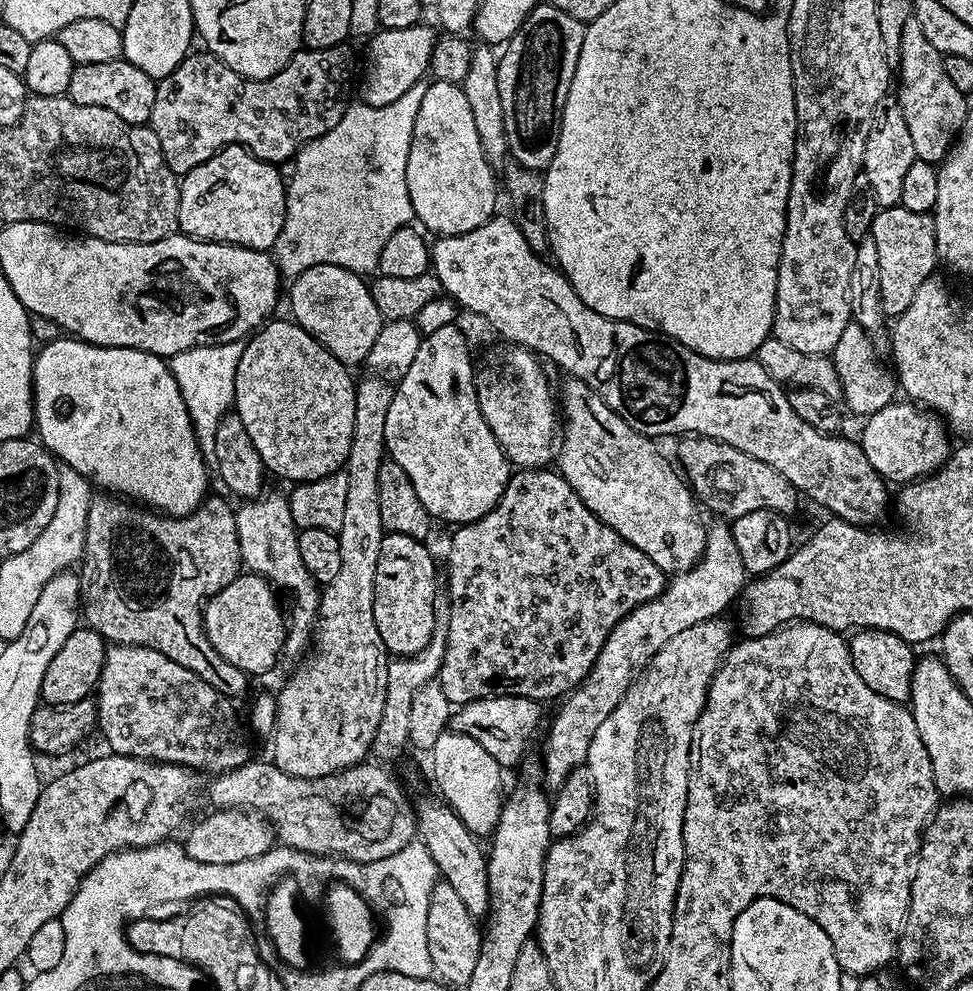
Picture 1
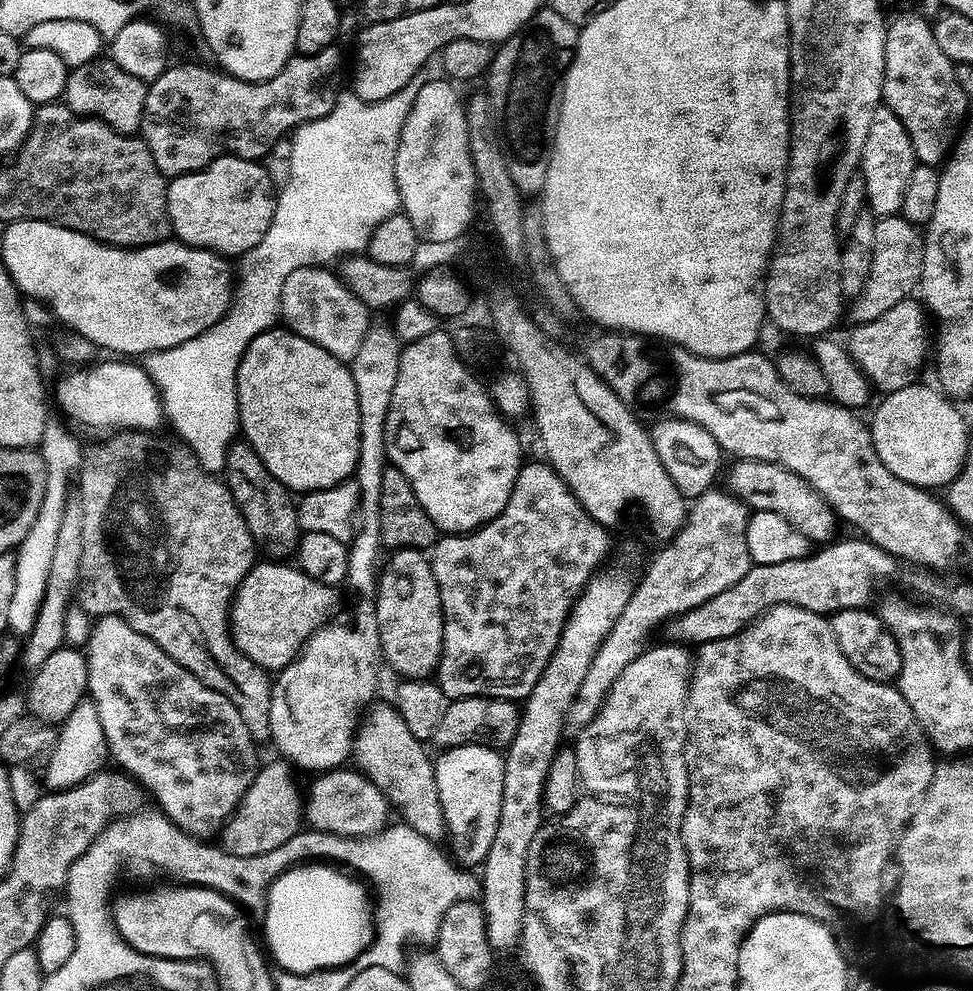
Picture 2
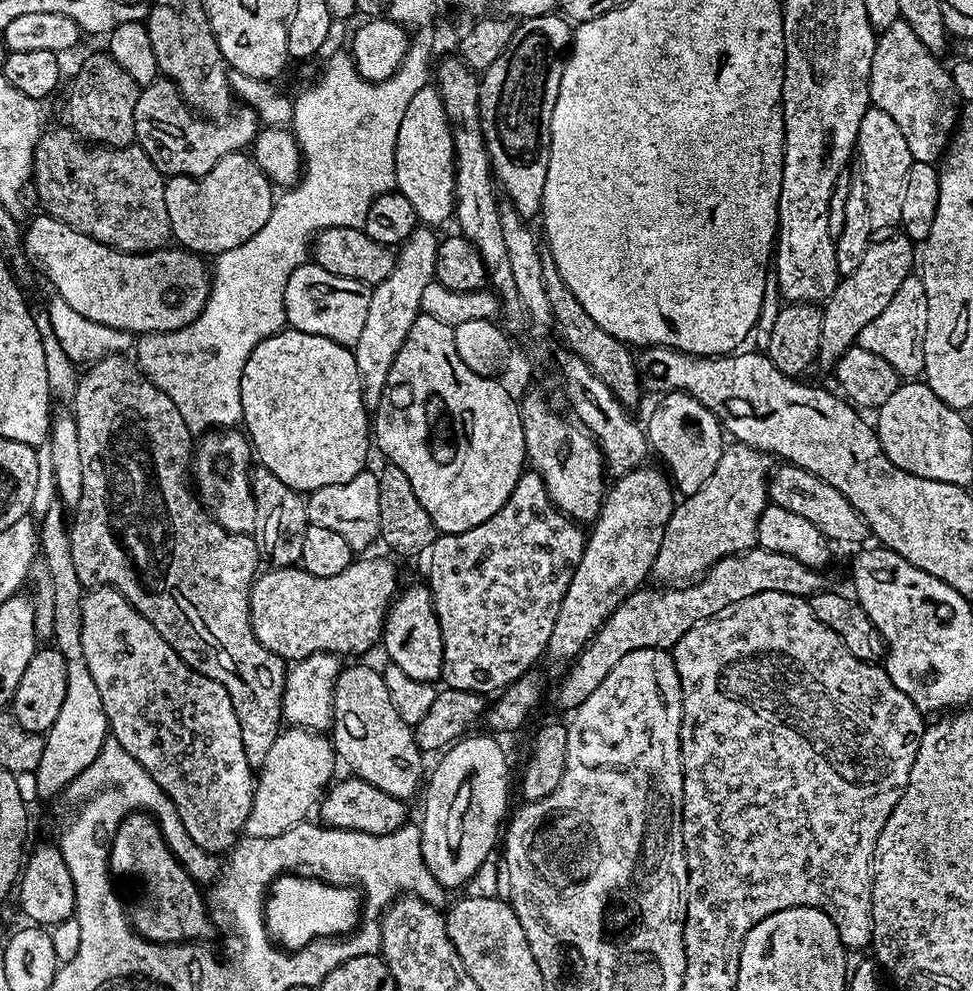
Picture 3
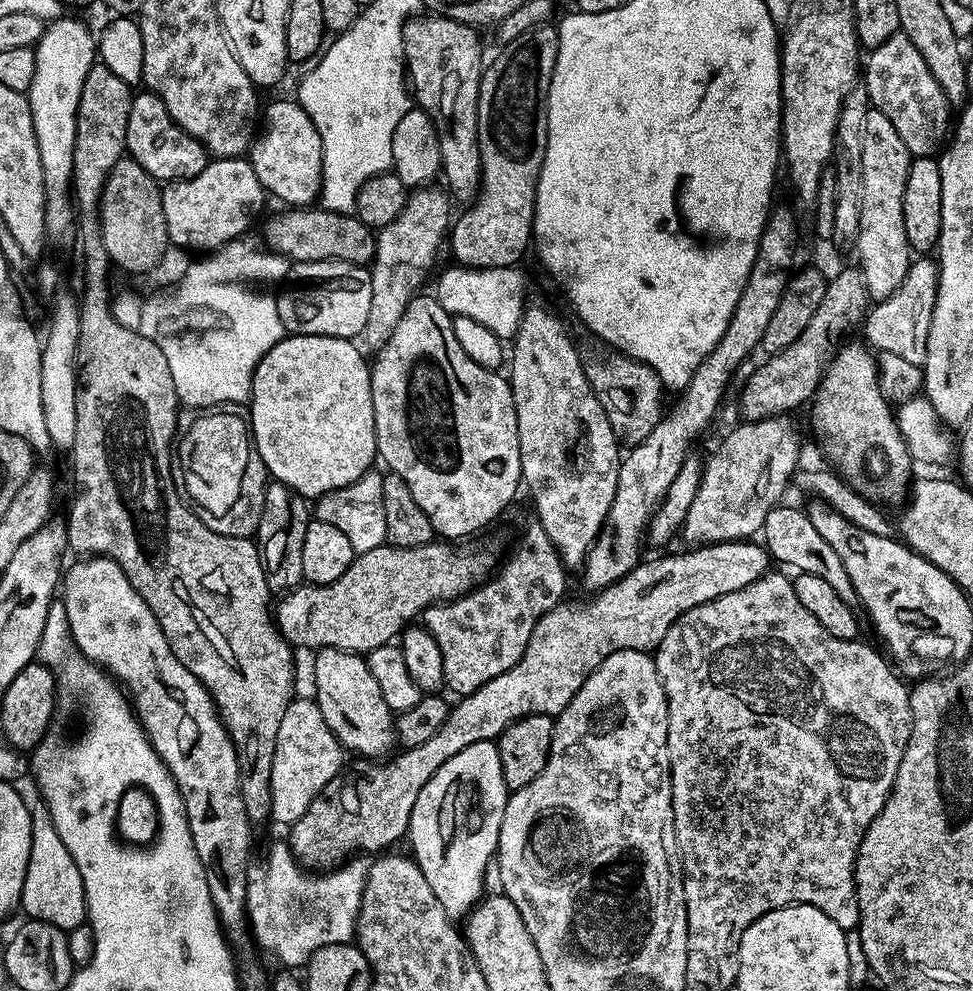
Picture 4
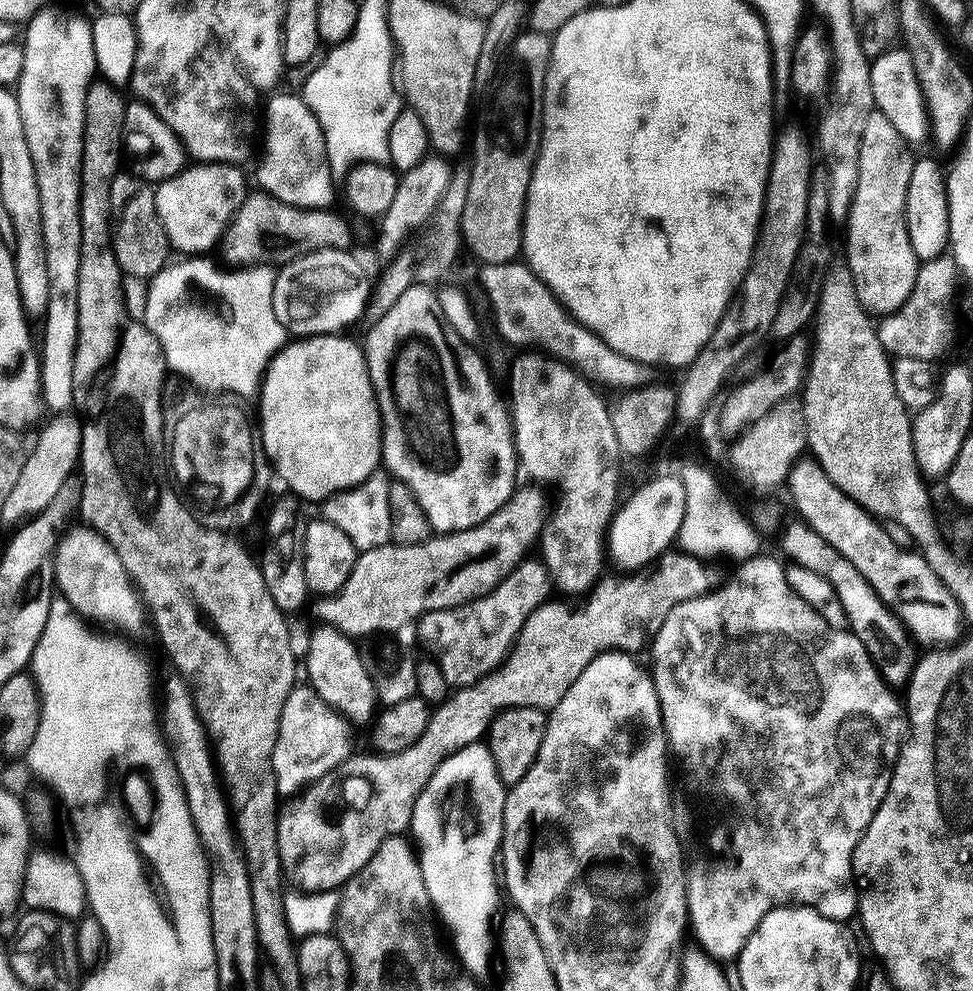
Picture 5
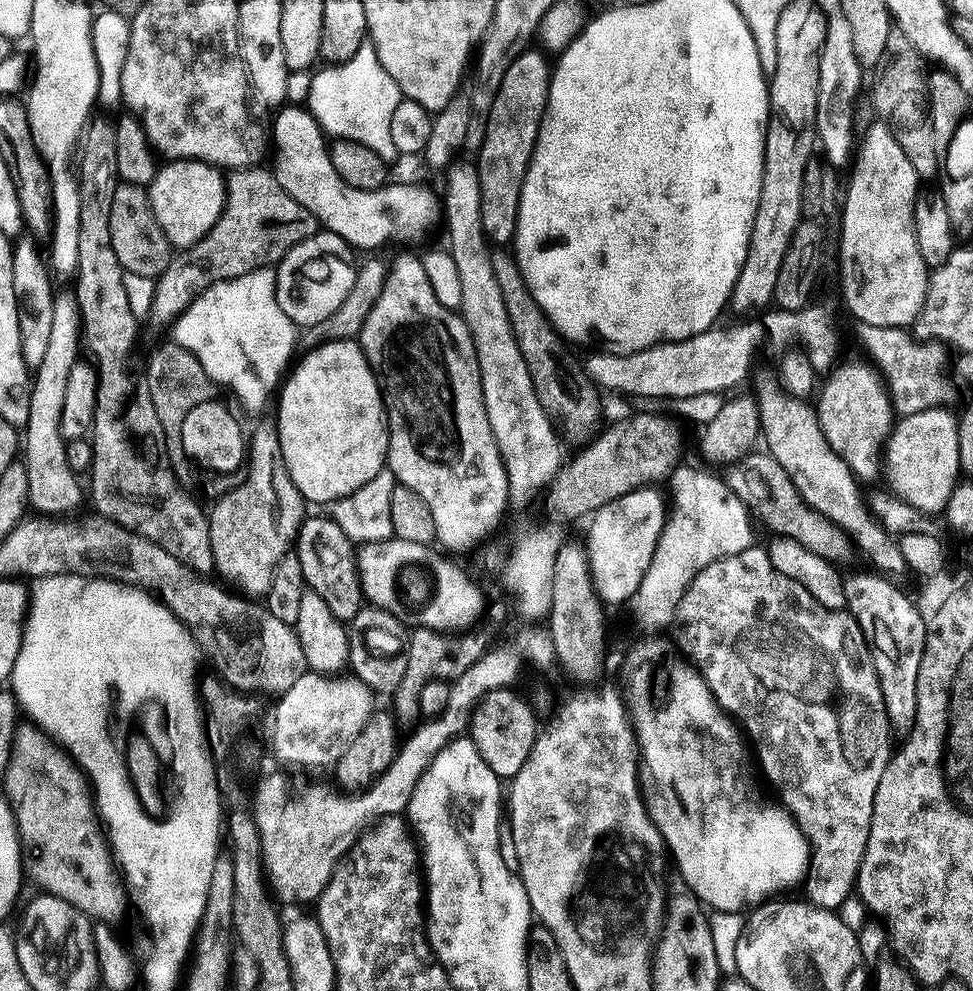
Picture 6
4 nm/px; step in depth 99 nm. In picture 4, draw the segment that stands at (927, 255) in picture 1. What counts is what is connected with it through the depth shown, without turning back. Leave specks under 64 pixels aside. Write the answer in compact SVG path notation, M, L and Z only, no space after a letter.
M855 267L842 269L836 277L833 275L826 286L822 306L818 306L814 318L810 318L810 326L806 326L793 344L781 352L771 353L765 364L758 365L749 374L740 392L740 412L744 415L741 417L748 422L766 420L770 416L792 414L795 408L807 405L827 374L838 345L845 339L844 332L850 331L855 324L857 327L869 311L870 297L864 276Z

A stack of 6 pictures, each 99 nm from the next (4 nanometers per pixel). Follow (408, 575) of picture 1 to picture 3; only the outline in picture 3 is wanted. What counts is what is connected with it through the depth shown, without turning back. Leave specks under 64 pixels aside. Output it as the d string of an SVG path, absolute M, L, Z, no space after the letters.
M427 583L412 584L401 591L388 608L388 617L384 620L382 649L387 659L398 666L409 678L418 678L418 682L436 684L444 675L444 647L442 630L432 605L432 590Z

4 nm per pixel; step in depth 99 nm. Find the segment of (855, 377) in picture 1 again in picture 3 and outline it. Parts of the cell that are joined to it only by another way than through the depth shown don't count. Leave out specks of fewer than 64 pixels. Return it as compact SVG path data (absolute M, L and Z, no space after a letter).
M913 274L898 286L886 310L862 329L858 346L884 358L901 378L916 378L924 370L924 339L926 338L926 290L919 275Z

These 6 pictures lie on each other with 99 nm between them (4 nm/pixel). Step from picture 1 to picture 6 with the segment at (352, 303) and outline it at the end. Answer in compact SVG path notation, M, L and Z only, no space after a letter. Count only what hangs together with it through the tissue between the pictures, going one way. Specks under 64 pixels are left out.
M317 230L313 236L298 242L298 246L294 246L284 255L283 260L275 269L276 301L278 306L282 306L282 314L286 314L286 318L290 318L293 324L307 326L314 322L322 322L322 318L330 318L330 314L334 314L334 310L338 310L338 306L342 306L346 293L344 255L346 255L344 240L338 238L336 232L327 230Z

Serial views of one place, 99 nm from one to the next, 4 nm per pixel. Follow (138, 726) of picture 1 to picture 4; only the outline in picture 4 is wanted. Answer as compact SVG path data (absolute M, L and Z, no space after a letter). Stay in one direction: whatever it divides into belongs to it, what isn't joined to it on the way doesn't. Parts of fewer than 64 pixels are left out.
M90 556L77 561L62 576L62 607L67 631L76 649L87 660L99 664L126 693L136 719L140 721L140 727L152 743L156 757L170 770L184 803L194 850L198 850L200 865L206 872L206 886L210 886L216 918L229 933L236 932L246 924L250 867L248 851L252 848L254 828L246 814L246 806L242 803L238 760L232 739L220 721L216 704L206 686L202 686L202 682L198 682L198 678L194 678L194 674L182 666L182 662L178 662L158 618L154 618L154 610L150 610L142 594L130 586L130 578L126 578L122 566L118 566L118 562L109 556Z

